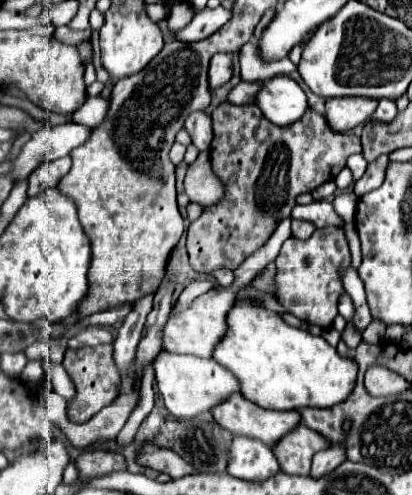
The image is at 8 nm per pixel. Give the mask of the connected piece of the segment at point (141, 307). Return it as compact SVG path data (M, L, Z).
M144 295L132 303L132 311L124 317L124 323L118 329L118 337L114 339L114 361L122 373L120 393L130 391L130 387L132 387L132 381L128 377L128 367L134 361L136 345L140 341L146 315L152 311L152 297L154 295Z

